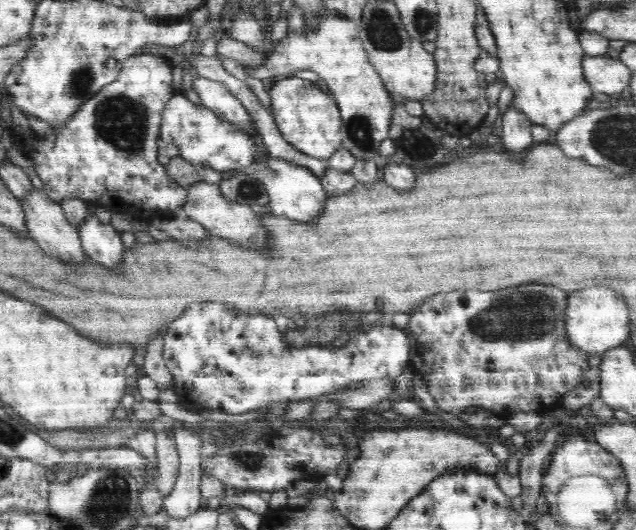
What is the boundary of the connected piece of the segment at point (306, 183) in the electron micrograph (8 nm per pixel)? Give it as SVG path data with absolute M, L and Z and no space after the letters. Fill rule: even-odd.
M267 158L260 164L253 164L243 169L245 175L251 176L268 196L267 210L277 216L293 221L309 223L318 219L324 210L329 194L325 192L321 179L309 169L277 158Z

